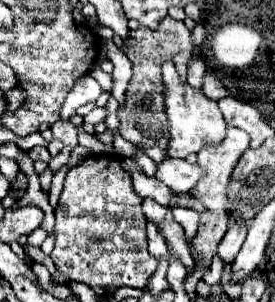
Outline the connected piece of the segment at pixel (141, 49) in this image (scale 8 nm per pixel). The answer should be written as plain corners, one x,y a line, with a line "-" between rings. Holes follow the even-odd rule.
165,16
159,22
157,30
139,26
135,32
131,32
131,38
125,42
125,46
127,56
133,62
133,78
125,94
127,106
117,110
117,116
121,116
119,130
125,130
125,126
129,126
129,134
123,134
123,138
137,144
139,148
145,148
145,154
161,164
169,156
165,154
165,146
169,146
169,124
165,118
165,84
161,82
161,64
165,60
173,60
177,70
185,72
187,60
195,48
193,34
181,20
-
125,110
129,110
129,114
125,114

